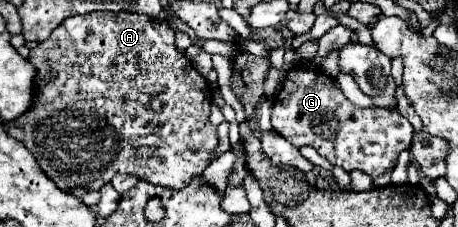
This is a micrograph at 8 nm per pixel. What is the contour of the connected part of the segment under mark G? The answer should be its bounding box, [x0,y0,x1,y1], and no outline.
[271,66,413,180]

